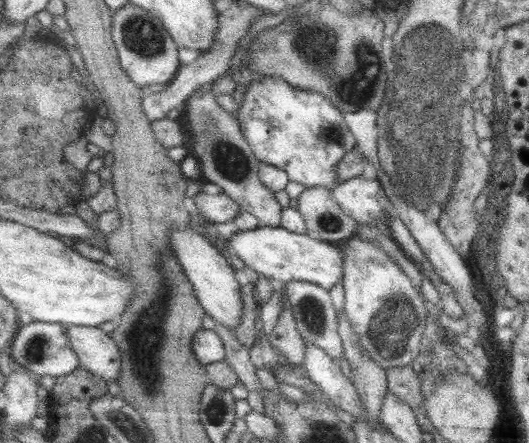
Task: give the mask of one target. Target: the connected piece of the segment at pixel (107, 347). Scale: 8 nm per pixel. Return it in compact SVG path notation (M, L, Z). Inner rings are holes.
M64 324L64 331L79 355L80 368L117 382L122 371L122 352L110 333L99 327L72 324Z

